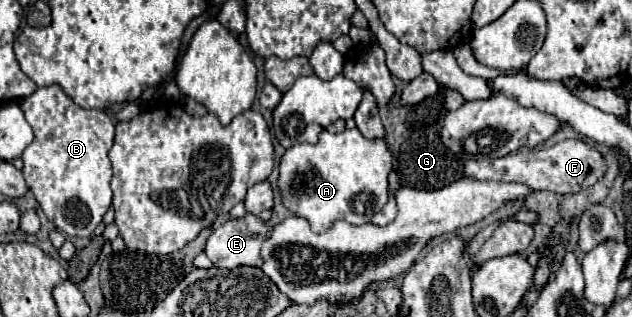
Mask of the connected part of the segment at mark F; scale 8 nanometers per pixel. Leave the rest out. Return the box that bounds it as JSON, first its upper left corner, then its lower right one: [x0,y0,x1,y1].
[463,140,607,194]

